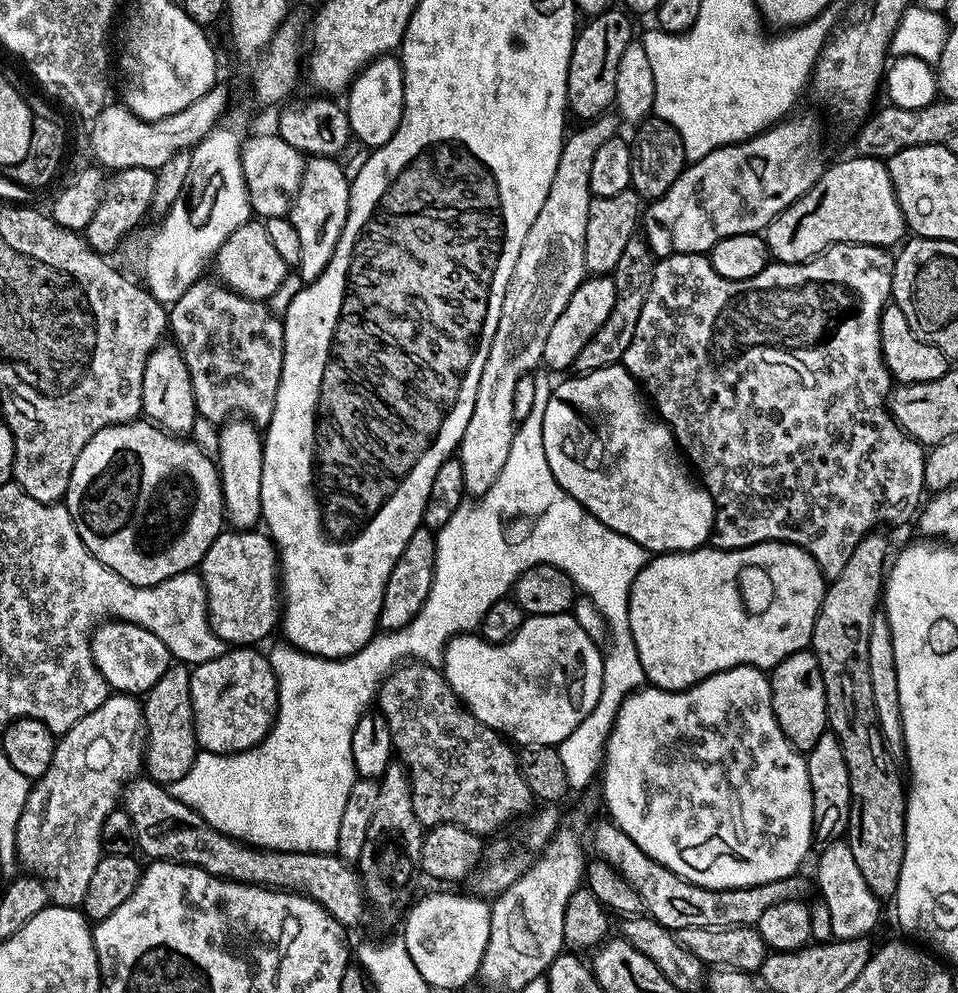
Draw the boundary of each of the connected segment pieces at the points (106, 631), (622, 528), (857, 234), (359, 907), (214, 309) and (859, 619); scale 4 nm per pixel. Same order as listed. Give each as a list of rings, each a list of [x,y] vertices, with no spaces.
[[[111,619],[92,633],[92,657],[109,689],[120,694],[146,694],[173,663],[168,647],[156,633],[125,620]]]
[[[620,364],[599,368],[593,372],[572,374],[569,380],[557,383],[553,387],[548,399],[548,415],[546,417],[546,431],[542,434],[542,446],[546,446],[546,462],[554,474],[554,478],[578,503],[583,506],[590,515],[598,518],[607,526],[609,532],[622,534],[625,540],[638,542],[638,546],[652,554],[661,552],[692,552],[696,548],[705,547],[709,543],[716,523],[716,511],[710,494],[694,475],[693,469],[686,463],[685,457],[680,451],[680,445],[672,437],[672,431],[668,425],[660,419],[655,411],[650,410],[649,401],[639,384],[629,372]]]
[[[853,155],[851,159],[840,160],[837,164],[829,163],[816,185],[786,210],[782,210],[782,214],[775,216],[764,229],[762,235],[768,241],[769,253],[779,263],[802,264],[805,260],[825,252],[833,244],[869,244],[891,249],[892,244],[899,245],[905,239],[904,215],[898,206],[894,186],[890,182],[887,163],[872,156]]]
[[[144,774],[129,779],[122,793],[122,807],[125,812],[131,814],[136,827],[136,843],[139,851],[141,853],[144,851],[149,861],[174,860],[177,864],[193,864],[194,867],[206,870],[212,876],[222,876],[225,880],[236,880],[240,884],[259,884],[262,888],[299,892],[301,896],[308,896],[321,904],[348,930],[352,930],[355,924],[360,924],[364,920],[364,904],[366,905],[364,883],[360,880],[359,871],[338,855],[330,852],[283,852],[243,844],[233,836],[214,830],[214,826],[210,826],[210,822],[198,816],[194,809],[174,798],[165,785],[157,784]]]
[[[208,279],[194,281],[186,294],[171,304],[168,313],[171,339],[180,349],[190,370],[197,413],[215,426],[223,425],[237,414],[257,426],[266,426],[274,414],[274,402],[282,378],[284,321],[269,312],[267,303],[240,296],[232,288],[224,287],[219,279]]]
[[[873,530],[868,532],[862,538],[862,542],[858,542],[858,546],[854,546],[854,554],[850,554],[850,559],[846,561],[846,566],[842,566],[838,578],[827,581],[824,597],[822,598],[822,606],[818,610],[818,618],[814,622],[814,630],[812,631],[812,643],[810,651],[818,658],[818,666],[822,674],[822,682],[824,683],[824,693],[826,694],[826,706],[828,707],[828,728],[838,738],[838,742],[842,742],[842,754],[846,754],[846,770],[850,770],[850,818],[848,819],[848,830],[846,833],[846,843],[850,854],[854,854],[854,862],[858,862],[858,870],[862,870],[862,878],[866,878],[866,886],[870,886],[870,890],[881,902],[891,901],[898,890],[898,878],[902,874],[902,862],[904,861],[904,805],[906,803],[906,780],[902,775],[902,768],[898,765],[897,757],[890,755],[886,750],[886,746],[882,742],[882,730],[878,726],[878,714],[874,710],[874,694],[870,691],[870,622],[878,615],[878,605],[882,600],[882,589],[886,579],[886,565],[890,560],[890,552],[888,556],[888,540],[883,536],[883,531]]]

